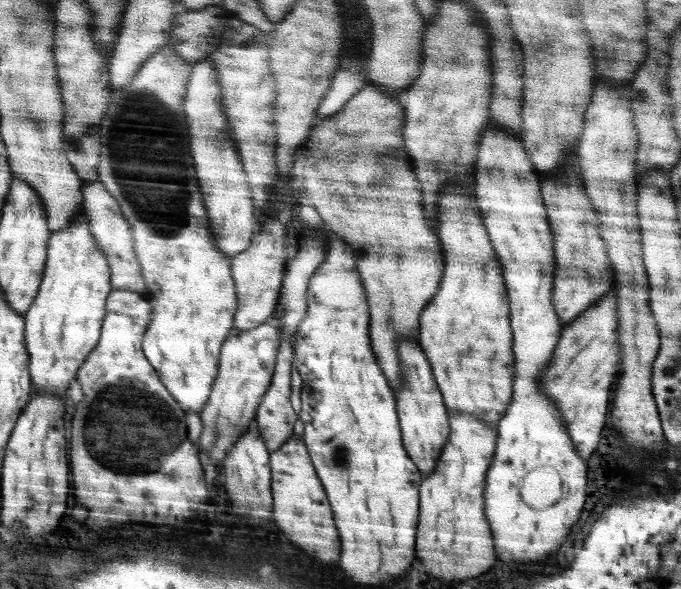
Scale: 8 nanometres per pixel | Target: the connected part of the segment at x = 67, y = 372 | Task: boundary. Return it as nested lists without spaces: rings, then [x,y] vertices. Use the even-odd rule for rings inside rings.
[[[82,214],[78,219],[74,219],[70,227],[54,232],[49,242],[49,263],[41,291],[26,315],[26,343],[32,354],[30,372],[36,392],[52,392],[69,401],[68,390],[72,386],[72,380],[79,378],[78,373],[89,354],[92,354],[101,342],[105,318],[109,312],[108,300],[113,292],[112,267],[106,253],[98,245],[96,235],[90,229],[90,217]]]

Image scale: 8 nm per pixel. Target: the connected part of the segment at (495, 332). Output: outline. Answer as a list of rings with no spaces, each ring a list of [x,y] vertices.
[[[456,180],[450,182],[450,188],[442,192],[442,202],[438,204],[438,236],[445,248],[446,268],[442,284],[434,298],[426,305],[421,314],[421,332],[418,335],[420,347],[424,349],[438,389],[445,400],[448,411],[462,411],[484,419],[490,427],[498,428],[502,416],[510,406],[512,397],[512,330],[509,310],[509,298],[506,294],[504,272],[498,260],[496,249],[488,238],[488,229],[484,226],[482,212],[478,208],[474,180]]]

